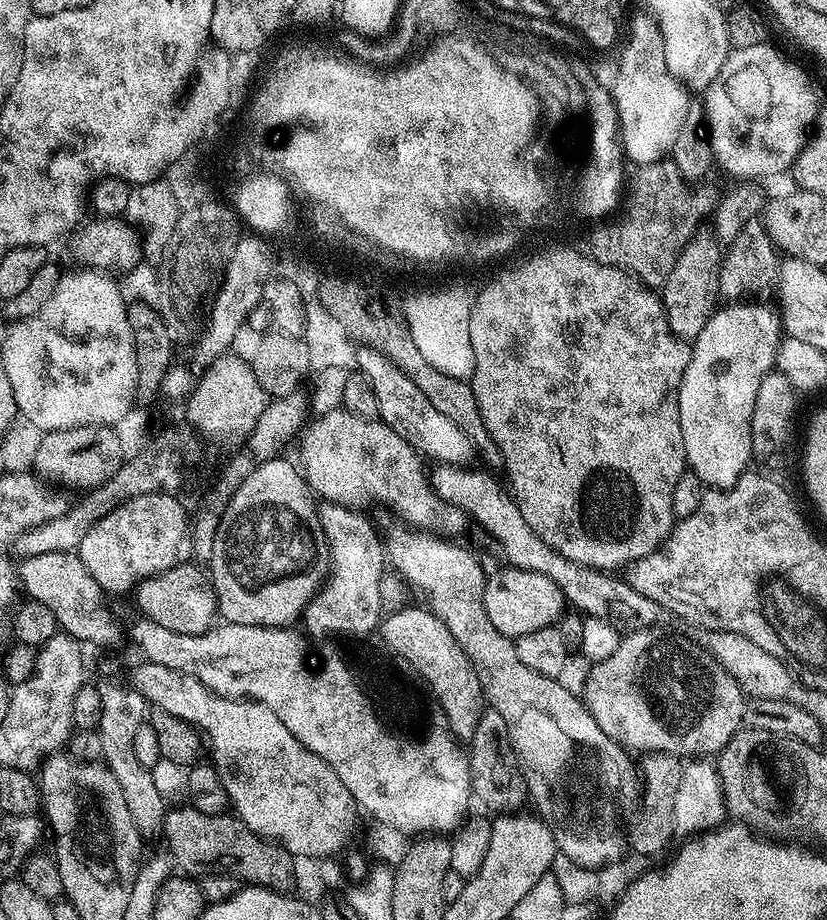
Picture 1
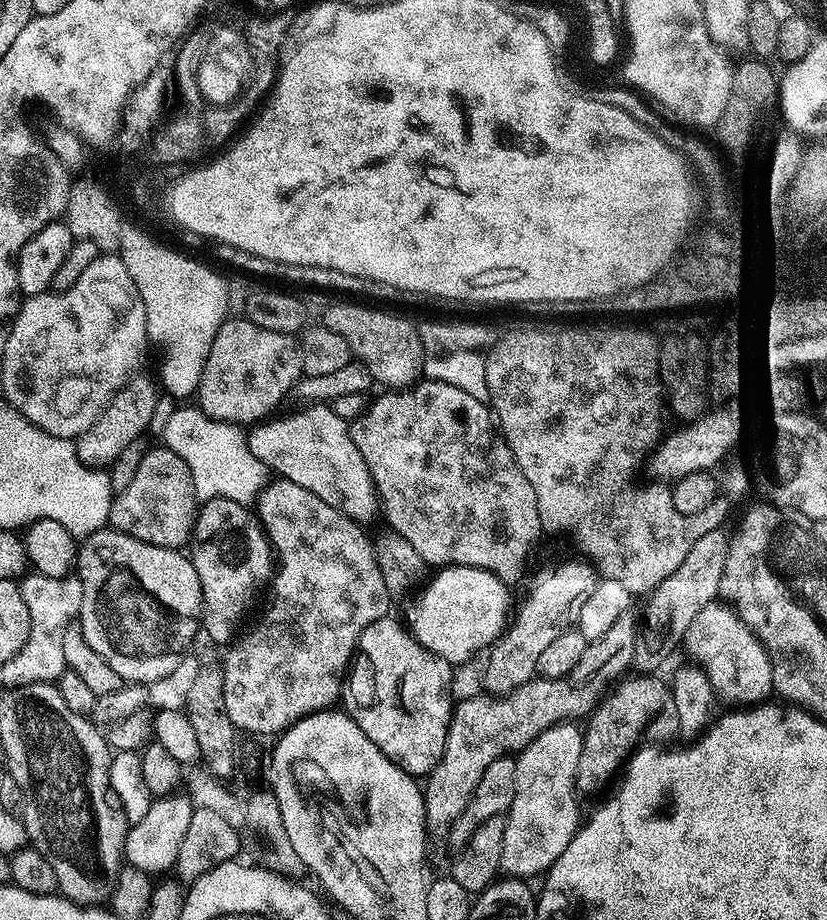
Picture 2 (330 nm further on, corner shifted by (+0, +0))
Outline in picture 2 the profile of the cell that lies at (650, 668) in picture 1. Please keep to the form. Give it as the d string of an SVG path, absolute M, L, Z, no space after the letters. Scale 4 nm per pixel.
M713 602L705 606L690 626L686 648L692 651L691 657L707 673L713 693L719 699L721 696L724 700L737 700L740 706L755 706L773 695L772 663L768 651L731 603Z

